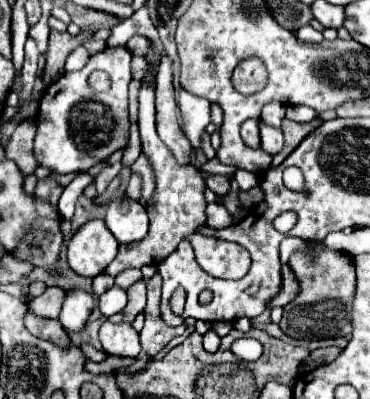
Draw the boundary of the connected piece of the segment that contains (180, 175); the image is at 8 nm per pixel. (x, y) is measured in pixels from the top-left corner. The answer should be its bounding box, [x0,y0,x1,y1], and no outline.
[106,42,206,276]

